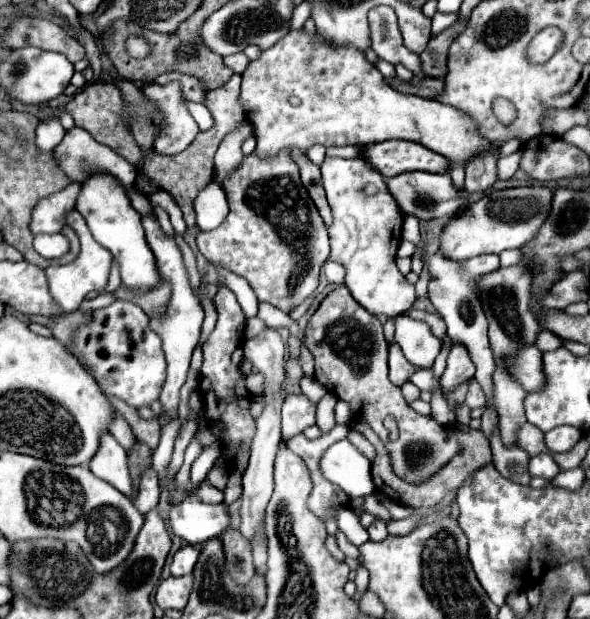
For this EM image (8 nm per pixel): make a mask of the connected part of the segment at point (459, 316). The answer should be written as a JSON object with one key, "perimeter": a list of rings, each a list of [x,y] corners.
{"perimeter":[[[424,245],[420,251],[416,251],[418,257],[422,257],[422,261],[428,265],[430,269],[430,285],[428,285],[428,297],[432,301],[432,305],[436,307],[436,311],[442,315],[442,319],[446,321],[448,325],[448,335],[452,337],[452,341],[460,341],[468,351],[470,351],[470,357],[476,365],[476,379],[480,381],[482,389],[485,393],[487,402],[484,414],[481,417],[481,431],[490,440],[490,435],[494,429],[498,426],[498,414],[494,407],[494,385],[492,381],[492,373],[494,373],[494,357],[492,357],[492,349],[490,349],[490,343],[488,343],[488,321],[484,317],[484,311],[482,311],[482,305],[480,305],[480,299],[476,295],[476,279],[484,273],[492,273],[500,267],[500,259],[498,255],[478,255],[478,257],[472,257],[468,261],[450,261],[442,255],[426,255],[424,251]]]}

